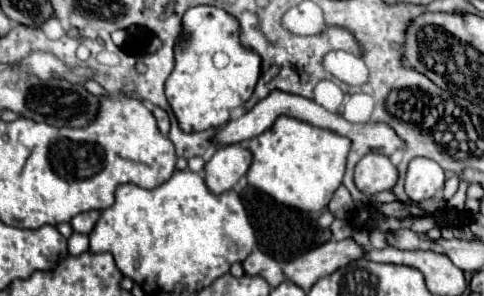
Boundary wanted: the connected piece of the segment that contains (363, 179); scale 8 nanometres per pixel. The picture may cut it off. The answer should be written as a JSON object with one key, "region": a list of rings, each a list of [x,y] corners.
{"region":[[[367,154],[355,166],[355,186],[365,194],[373,196],[385,190],[391,190],[397,182],[397,168],[387,156]]]}

